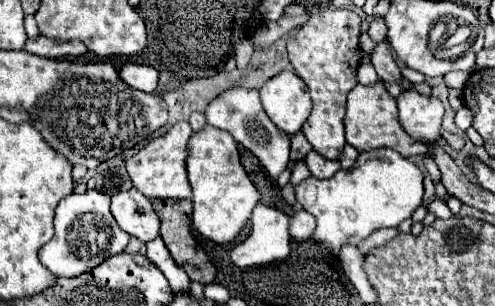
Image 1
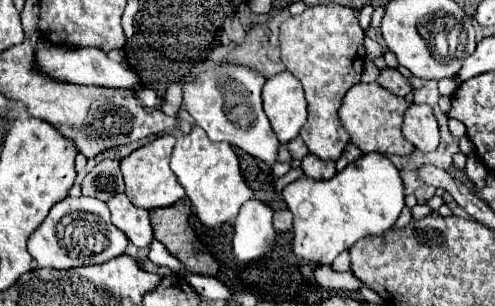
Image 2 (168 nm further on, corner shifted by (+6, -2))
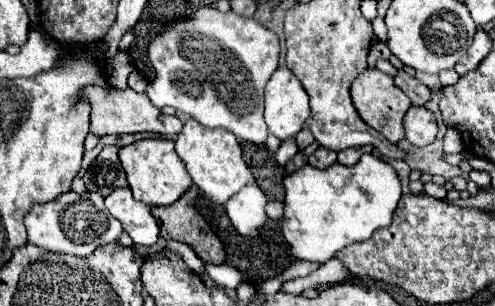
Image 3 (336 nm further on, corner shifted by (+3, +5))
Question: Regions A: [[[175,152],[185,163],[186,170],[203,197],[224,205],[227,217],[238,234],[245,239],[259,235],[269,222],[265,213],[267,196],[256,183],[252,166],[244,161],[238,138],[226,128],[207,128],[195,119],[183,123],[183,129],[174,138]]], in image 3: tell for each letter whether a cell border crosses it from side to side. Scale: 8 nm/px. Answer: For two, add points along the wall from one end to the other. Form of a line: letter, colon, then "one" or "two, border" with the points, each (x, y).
A: two, border (255, 183), (247, 183), (224, 205)

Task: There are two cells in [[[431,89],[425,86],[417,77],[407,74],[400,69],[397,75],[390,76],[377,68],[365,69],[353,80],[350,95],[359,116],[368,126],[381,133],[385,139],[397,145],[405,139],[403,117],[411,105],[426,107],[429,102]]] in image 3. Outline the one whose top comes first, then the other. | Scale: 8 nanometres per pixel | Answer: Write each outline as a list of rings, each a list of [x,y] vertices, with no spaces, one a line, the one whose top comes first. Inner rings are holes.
[[[377,68],[365,69],[353,80],[350,95],[359,116],[368,126],[381,133],[385,139],[397,145],[405,139],[403,117],[412,105],[411,99],[395,85],[394,77]]]
[[[400,69],[394,76],[394,81],[395,85],[411,99],[412,105],[426,107],[430,99],[431,89],[417,77],[411,76]]]

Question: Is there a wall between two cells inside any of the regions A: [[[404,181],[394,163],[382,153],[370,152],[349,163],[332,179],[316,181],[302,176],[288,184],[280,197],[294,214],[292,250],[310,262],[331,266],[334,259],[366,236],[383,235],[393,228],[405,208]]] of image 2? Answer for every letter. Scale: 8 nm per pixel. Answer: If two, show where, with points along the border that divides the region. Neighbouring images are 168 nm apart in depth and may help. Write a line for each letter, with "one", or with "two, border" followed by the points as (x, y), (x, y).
A: one

